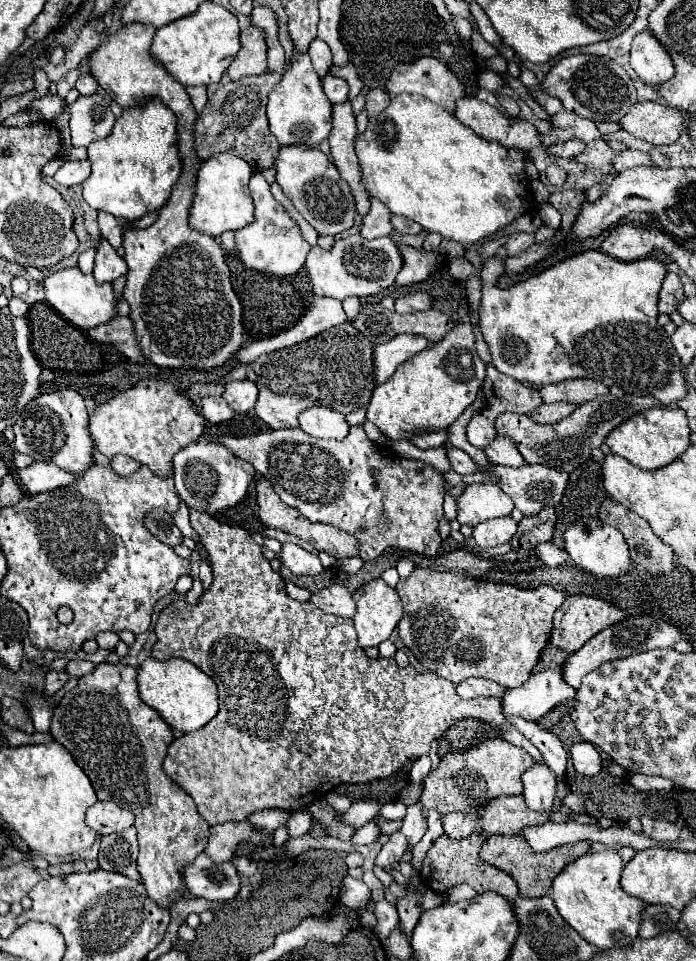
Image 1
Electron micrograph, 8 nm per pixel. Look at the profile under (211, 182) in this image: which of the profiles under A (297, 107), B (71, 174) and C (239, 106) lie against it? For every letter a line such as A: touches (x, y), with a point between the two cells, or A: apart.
A: apart
B: apart
C: touches (233, 155)

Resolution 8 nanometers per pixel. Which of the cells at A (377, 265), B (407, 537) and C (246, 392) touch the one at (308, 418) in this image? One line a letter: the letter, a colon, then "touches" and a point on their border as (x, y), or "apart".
A: apart
B: touches (323, 438)
C: apart

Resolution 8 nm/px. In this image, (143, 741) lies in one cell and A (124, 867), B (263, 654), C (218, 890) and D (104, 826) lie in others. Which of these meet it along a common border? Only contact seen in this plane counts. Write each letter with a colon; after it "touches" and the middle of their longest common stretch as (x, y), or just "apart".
A: touches (138, 853)
B: touches (181, 787)
C: touches (185, 867)
D: touches (121, 806)

